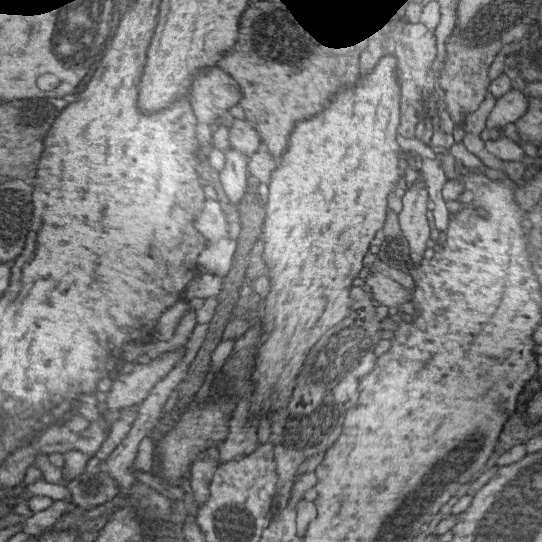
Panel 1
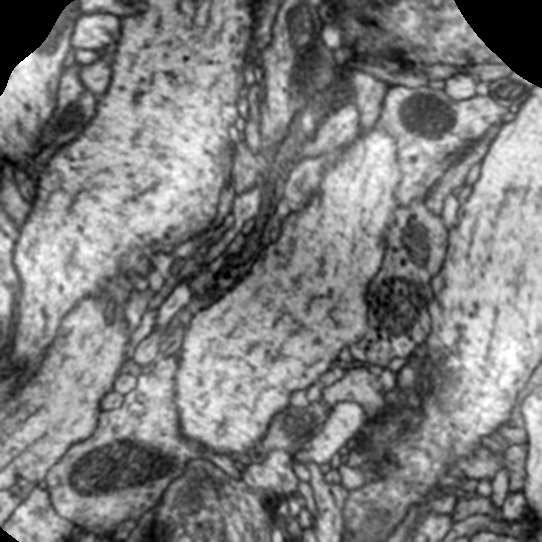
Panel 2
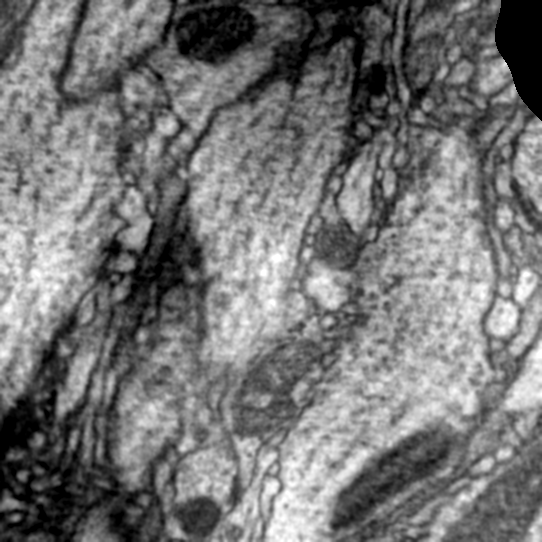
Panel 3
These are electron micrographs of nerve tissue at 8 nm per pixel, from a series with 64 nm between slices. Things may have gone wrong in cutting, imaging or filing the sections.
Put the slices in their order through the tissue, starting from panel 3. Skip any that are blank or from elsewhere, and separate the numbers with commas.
3, 1, 2

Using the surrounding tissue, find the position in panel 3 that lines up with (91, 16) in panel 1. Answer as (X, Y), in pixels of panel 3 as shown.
(2, 0)

